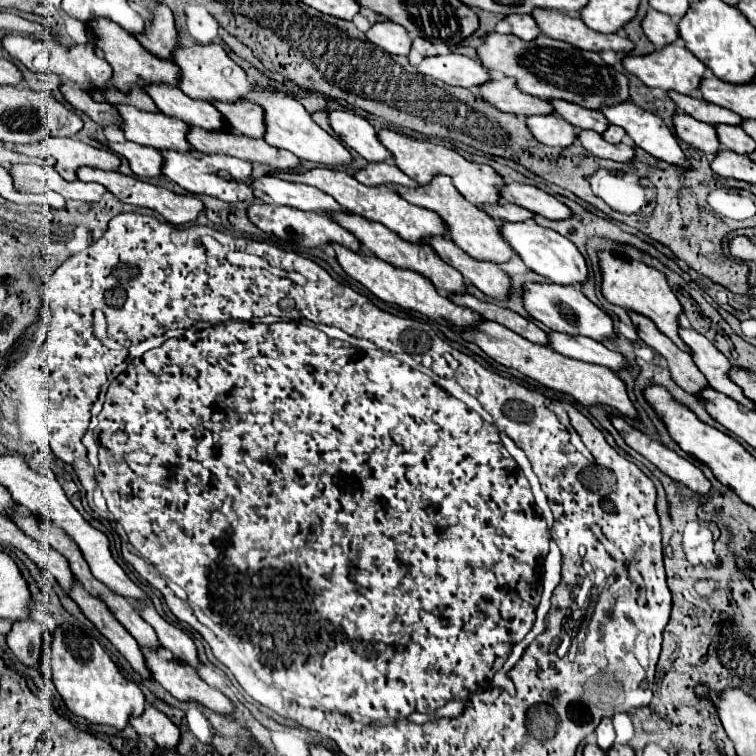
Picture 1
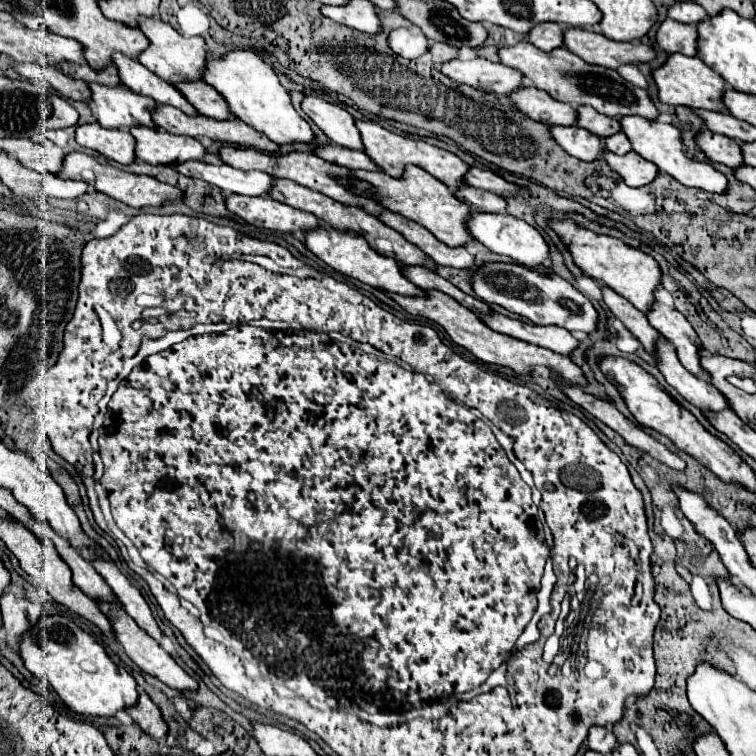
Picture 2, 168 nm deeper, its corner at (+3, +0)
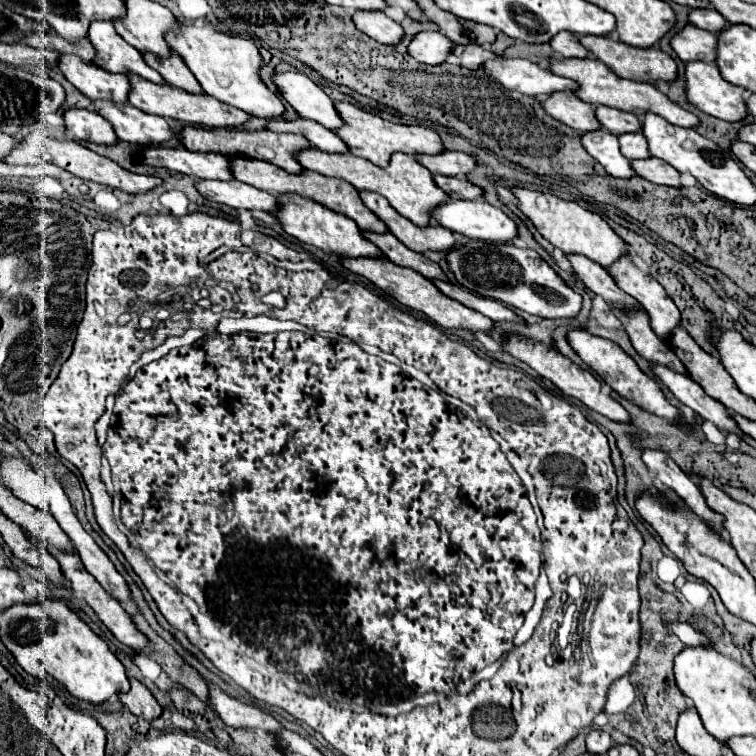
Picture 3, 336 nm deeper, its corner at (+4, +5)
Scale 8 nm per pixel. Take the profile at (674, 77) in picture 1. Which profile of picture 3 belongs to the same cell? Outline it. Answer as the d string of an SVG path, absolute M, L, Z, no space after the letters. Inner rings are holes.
M688 62L684 72L684 92L686 100L702 110L704 114L710 114L720 120L736 122L742 120L746 112L746 90L734 84L728 84L716 64L708 62Z

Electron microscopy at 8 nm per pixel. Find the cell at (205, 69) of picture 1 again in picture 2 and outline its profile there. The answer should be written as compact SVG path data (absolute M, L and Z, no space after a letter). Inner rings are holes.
M141 15L137 19L137 25L143 31L143 35L149 39L149 47L137 55L137 61L141 65L145 65L147 69L151 69L155 75L159 75L161 79L169 83L201 79L201 73L205 67L205 55L207 55L205 41L201 37L183 37L181 33L177 33L169 23L161 21L159 17Z

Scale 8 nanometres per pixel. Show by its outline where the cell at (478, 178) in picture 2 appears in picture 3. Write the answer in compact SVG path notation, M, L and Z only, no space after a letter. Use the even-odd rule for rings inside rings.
M442 152L438 156L416 156L432 174L444 176L466 176L476 168L476 160L464 152Z

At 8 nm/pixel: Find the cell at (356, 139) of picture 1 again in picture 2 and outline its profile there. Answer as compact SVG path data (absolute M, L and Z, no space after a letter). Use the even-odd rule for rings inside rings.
M305 95L301 109L333 143L359 151L363 149L361 135L355 129L355 119L343 107L333 105L323 97Z

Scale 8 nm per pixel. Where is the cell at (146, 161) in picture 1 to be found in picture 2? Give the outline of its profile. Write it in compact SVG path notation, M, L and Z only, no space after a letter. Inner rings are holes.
M99 123L77 125L77 143L91 151L105 155L121 165L129 165L135 159L135 141L129 131L121 129L105 129Z

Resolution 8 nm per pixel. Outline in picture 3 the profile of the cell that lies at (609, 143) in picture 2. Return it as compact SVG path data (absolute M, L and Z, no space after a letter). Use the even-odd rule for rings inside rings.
M630 132L630 134L620 134L620 152L628 158L628 160L636 160L636 158L648 158L648 146L646 140L640 132Z

